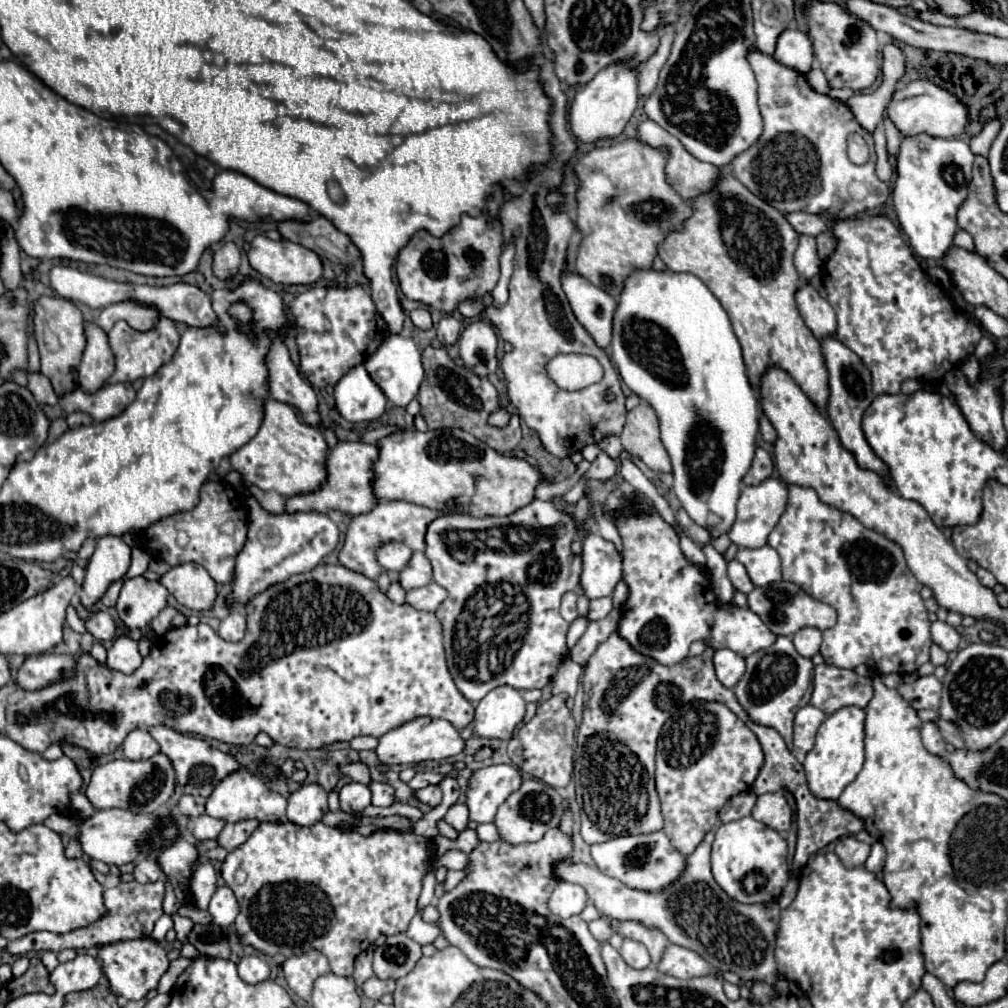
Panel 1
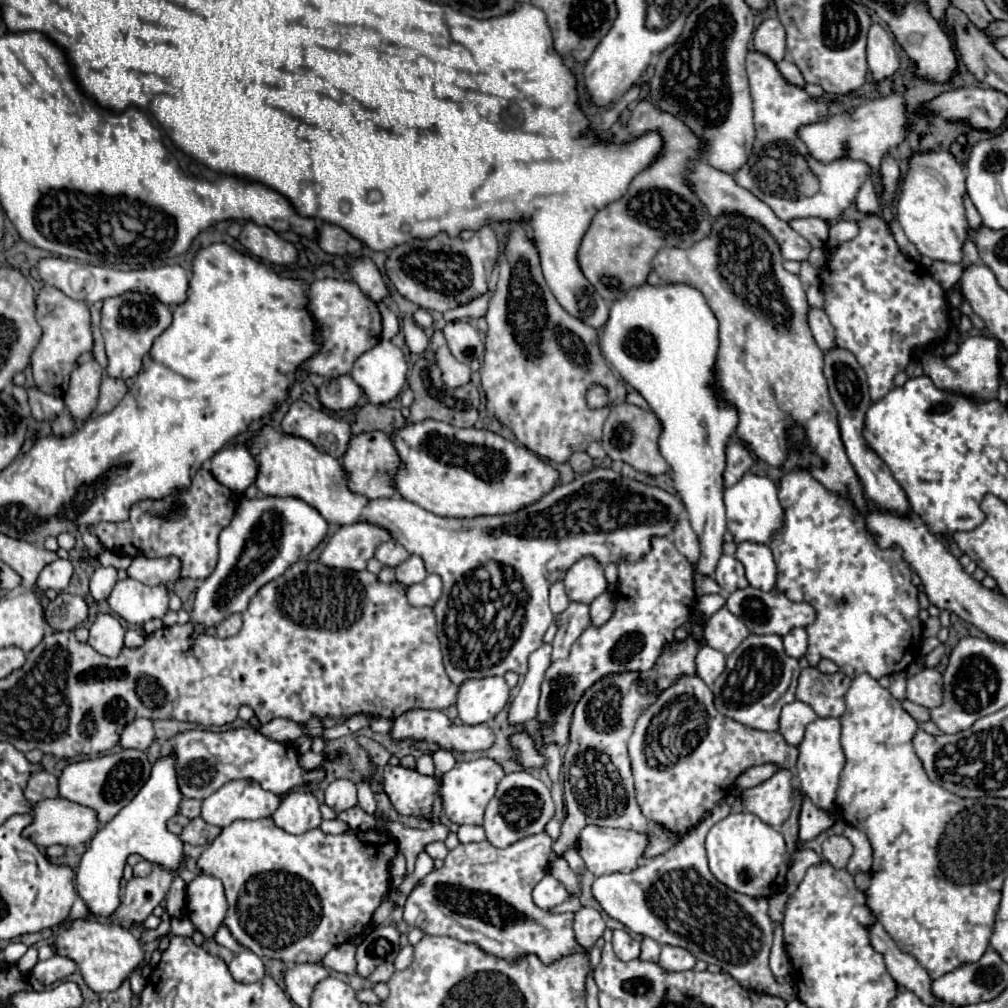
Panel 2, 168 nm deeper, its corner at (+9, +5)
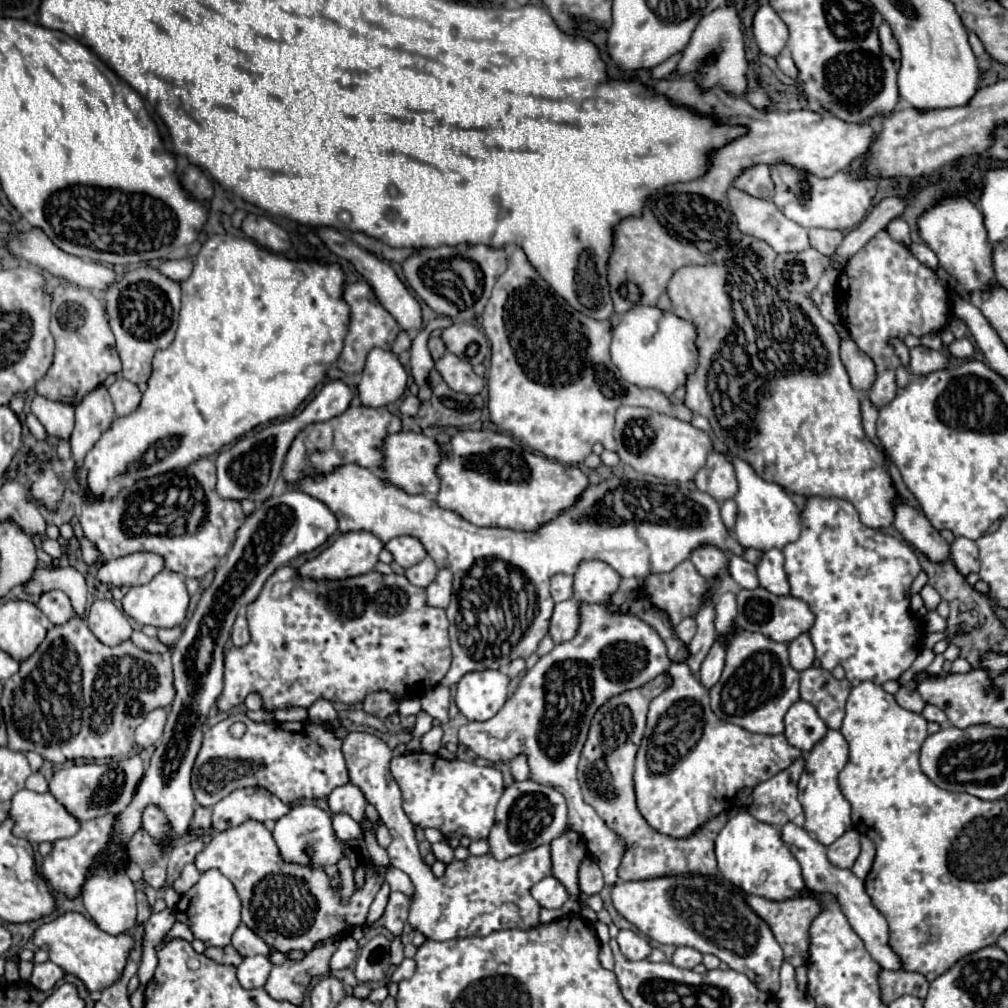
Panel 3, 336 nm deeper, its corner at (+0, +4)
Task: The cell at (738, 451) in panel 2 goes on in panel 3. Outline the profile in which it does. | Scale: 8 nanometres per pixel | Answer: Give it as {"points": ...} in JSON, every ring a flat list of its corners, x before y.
{"points":[[709,453,705,467,695,475,695,485,717,501,733,499,739,487,735,467,723,453]]}

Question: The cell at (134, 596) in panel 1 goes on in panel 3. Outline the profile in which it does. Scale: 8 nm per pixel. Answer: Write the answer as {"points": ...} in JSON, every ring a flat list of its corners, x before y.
{"points":[[163,569,159,575,153,577,153,581,145,585,131,587,129,593,121,601,123,611,133,617,139,625,153,625,153,627,175,627,181,625,187,613,189,595,185,589,185,577,179,573,171,573,169,569]]}

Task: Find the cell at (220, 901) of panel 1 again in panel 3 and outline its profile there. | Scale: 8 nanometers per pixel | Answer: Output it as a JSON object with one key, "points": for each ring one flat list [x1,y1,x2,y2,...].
{"points":[[209,869,201,873,201,879,187,893,181,895,181,901,175,907,175,917,187,923,193,935,205,945,223,947,231,943,231,935,241,923,241,901,233,883,217,869]]}

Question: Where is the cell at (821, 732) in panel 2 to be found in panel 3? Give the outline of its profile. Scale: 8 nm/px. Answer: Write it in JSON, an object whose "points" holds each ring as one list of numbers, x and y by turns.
{"points":[[829,729,827,735,813,747,813,751,807,755,805,769,799,779,799,801,805,811,805,831,813,833,815,839,823,845,831,845,837,841,845,831,853,829,851,823,851,803,843,797,839,789,839,773,847,765,849,747,841,731]]}

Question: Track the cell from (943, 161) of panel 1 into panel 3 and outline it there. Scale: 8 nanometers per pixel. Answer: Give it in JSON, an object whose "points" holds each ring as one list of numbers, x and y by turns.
{"points":[[943,197,917,219,919,237,939,257,939,265,957,279,963,291,983,291,995,281,991,267,991,245,979,207,967,197]]}

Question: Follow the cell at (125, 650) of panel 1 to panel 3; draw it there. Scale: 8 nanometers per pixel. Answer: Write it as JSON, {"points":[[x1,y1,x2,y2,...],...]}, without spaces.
{"points":[[95,601,89,609,87,625,107,647,117,647,133,633,129,619,113,605,113,601]]}

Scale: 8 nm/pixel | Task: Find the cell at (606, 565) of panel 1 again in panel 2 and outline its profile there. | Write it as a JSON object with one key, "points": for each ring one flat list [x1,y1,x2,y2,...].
{"points":[[590,556,578,560,566,572,564,586,566,586,566,594,570,600,590,604,594,598,604,594,608,588,608,582,604,576,604,566]]}

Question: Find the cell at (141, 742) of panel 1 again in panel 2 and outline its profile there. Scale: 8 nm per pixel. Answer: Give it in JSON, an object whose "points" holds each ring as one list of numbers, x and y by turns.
{"points":[[138,718,130,722,122,736,120,736,120,746,122,748,136,748,136,750,146,750,154,740,154,728,152,720,148,718]]}

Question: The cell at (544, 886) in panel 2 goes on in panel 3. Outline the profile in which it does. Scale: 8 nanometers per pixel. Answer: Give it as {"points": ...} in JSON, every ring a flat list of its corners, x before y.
{"points":[[545,877,543,881,539,881,537,885,533,885,531,895,535,897,535,901,545,907,545,909,559,909,563,907,563,903,569,899,567,889,563,887,563,883,555,877]]}

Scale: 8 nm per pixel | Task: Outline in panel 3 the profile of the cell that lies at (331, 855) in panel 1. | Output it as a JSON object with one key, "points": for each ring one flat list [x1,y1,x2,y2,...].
{"points":[[253,819,241,823,239,827,215,833,211,843,195,859,195,867,201,873,215,867,215,869,219,869,229,879,235,885,235,889,239,893,239,899,243,903,243,911,241,911,243,923,255,935,259,935,271,949,277,949,281,953,287,953,291,949,311,951,317,943,321,943,325,939,337,939,337,937,345,939,345,937,349,937,355,927,365,925,369,905,373,903,377,891,385,883,385,877,379,875,373,869,373,863,369,863,369,865,365,865,365,883,363,883,363,887,355,889,353,895,345,903,343,897,341,897,341,885,333,887,329,875,323,869,315,869,311,865,297,865,297,863,283,861,271,831,263,823,253,821]]}

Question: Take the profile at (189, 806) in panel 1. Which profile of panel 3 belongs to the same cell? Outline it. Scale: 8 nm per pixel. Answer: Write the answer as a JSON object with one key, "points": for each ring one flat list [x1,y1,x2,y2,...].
{"points":[[195,807,193,815,193,827,211,827,211,809,209,807]]}

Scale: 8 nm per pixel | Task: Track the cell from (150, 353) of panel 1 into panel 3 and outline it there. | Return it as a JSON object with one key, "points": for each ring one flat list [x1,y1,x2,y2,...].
{"points":[[139,267,107,289,105,309,109,327,115,335,115,347,123,361,121,375,131,383,147,381,151,375,151,359,157,349,165,349,175,335,181,307,179,283,167,281,155,267]]}

